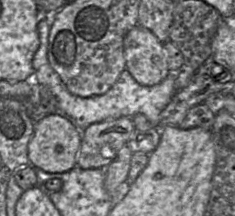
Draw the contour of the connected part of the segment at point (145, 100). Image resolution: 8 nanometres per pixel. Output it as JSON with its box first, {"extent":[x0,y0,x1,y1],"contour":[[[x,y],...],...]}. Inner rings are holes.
{"extent":[32,19,178,139],"contour":[[[42,19],[39,21],[37,29],[39,34],[40,44],[32,60],[32,66],[34,69],[33,84],[34,86],[44,88],[55,98],[57,102],[57,109],[58,109],[58,113],[56,114],[67,117],[75,125],[75,127],[81,132],[81,139],[82,139],[82,132],[85,131],[85,129],[91,124],[100,123],[108,120],[115,120],[120,117],[132,118],[137,114],[142,114],[146,116],[146,118],[151,122],[153,127],[159,126],[161,113],[168,106],[168,104],[172,100],[173,95],[176,93],[175,80],[178,76],[178,72],[170,71],[168,76],[157,85],[142,86],[139,83],[137,83],[136,80],[131,76],[131,74],[125,69],[124,71],[122,71],[122,73],[120,74],[115,84],[106,93],[102,95],[87,97],[87,98],[73,95],[68,91],[65,84],[61,80],[60,76],[53,70],[53,68],[49,63],[48,41],[49,41],[50,28],[51,28],[51,25],[46,19]]]}

